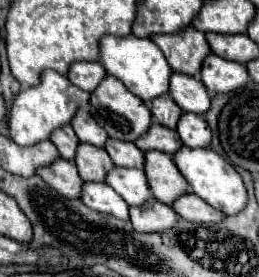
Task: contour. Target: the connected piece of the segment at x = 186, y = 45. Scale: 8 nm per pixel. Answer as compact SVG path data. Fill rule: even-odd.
M188 27L188 31L176 35L156 35L152 41L162 49L172 71L190 77L200 75L202 61L212 53L206 35L194 27Z

